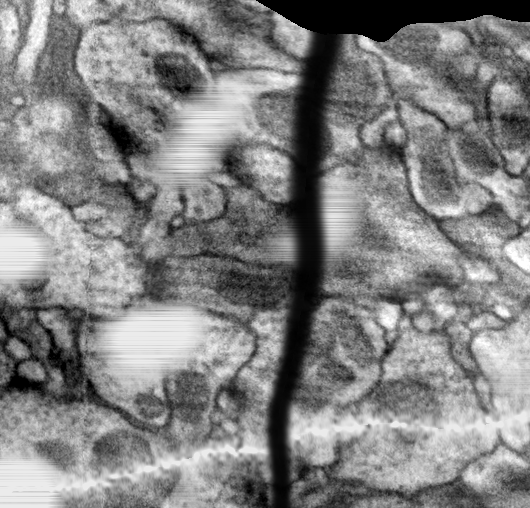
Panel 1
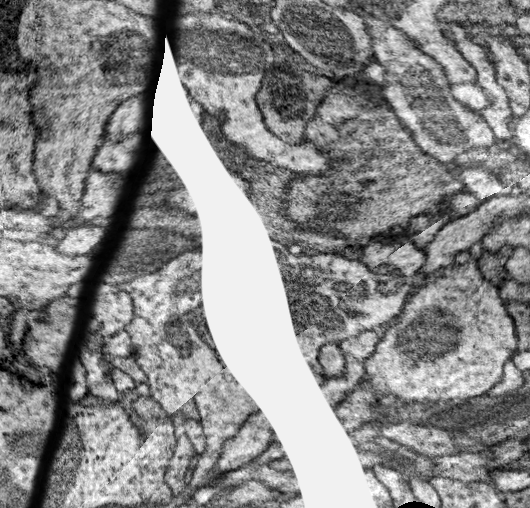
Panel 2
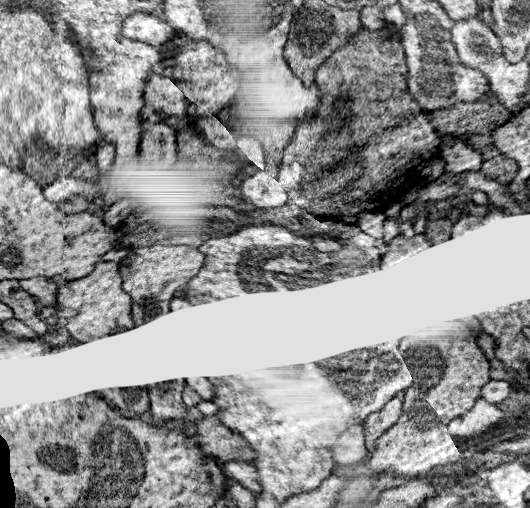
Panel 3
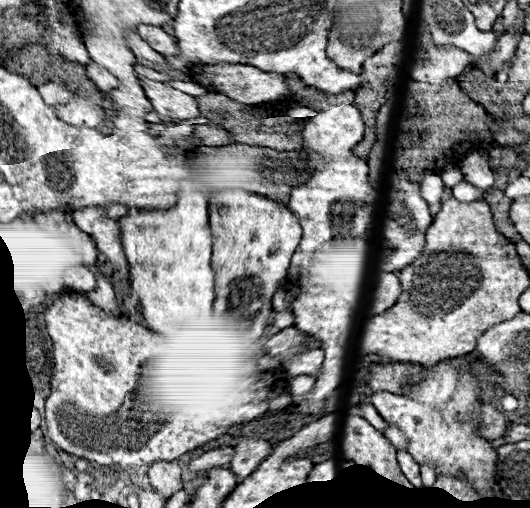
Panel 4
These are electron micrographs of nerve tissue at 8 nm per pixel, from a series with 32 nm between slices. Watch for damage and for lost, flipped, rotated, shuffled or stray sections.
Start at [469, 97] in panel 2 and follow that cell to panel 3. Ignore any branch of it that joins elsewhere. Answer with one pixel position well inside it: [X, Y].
[479, 48]

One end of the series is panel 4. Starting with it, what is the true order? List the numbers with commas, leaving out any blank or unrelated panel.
4, 1, 3, 2

